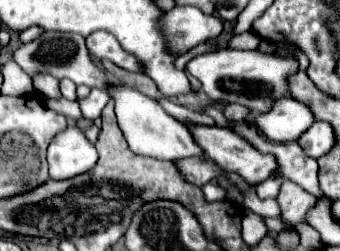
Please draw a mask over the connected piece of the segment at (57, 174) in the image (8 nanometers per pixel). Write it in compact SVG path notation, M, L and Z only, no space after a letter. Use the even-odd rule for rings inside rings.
M68 126L60 136L54 136L48 146L50 178L66 180L88 172L98 160L96 148L86 140L84 132L76 126Z

